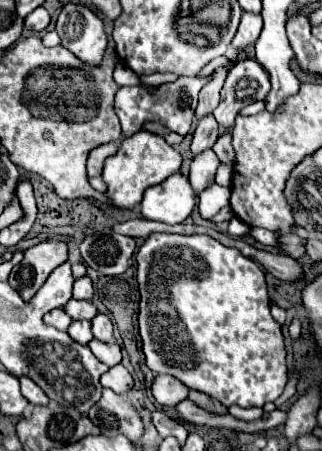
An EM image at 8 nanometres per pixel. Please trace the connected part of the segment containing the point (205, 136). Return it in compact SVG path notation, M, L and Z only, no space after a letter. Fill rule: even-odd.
M207 115L203 119L199 119L197 123L197 129L193 133L193 143L191 143L191 151L193 155L199 155L203 153L205 149L213 147L213 143L217 141L217 121L213 115Z

